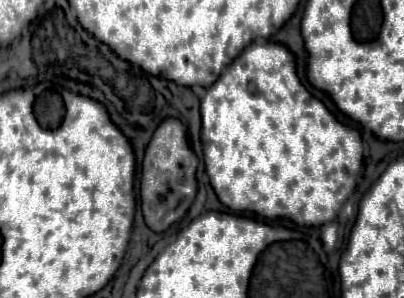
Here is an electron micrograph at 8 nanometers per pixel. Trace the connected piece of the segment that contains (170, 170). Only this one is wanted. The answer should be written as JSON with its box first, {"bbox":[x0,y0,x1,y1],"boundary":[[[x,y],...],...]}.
{"bbox":[140,119,196,233],"boundary":[[[166,119],[154,133],[142,161],[140,179],[140,201],[146,225],[162,233],[172,223],[176,223],[190,209],[196,197],[196,155],[188,147],[184,125],[178,119]]]}

